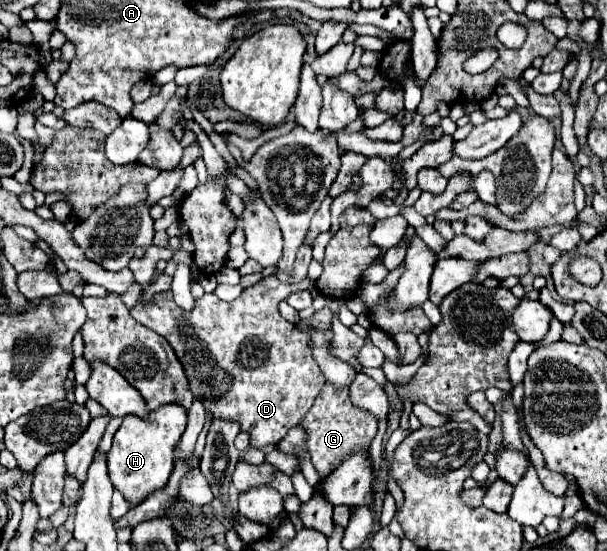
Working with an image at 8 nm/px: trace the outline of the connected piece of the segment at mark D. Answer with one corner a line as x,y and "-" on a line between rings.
267,275
253,287
243,289
243,293
229,303
215,295
203,295
195,301
195,307
185,313
177,309
171,293
159,293
153,301
147,301
147,305
143,297
139,297
131,315
169,341
189,377
189,391
193,395
201,393
205,411
209,411
213,419
237,421
241,431
251,435
251,447
265,449
277,445
285,433
305,417
325,383
319,365
311,357
307,333
297,331
295,325
277,311
281,299
313,286
309,277
300,283
285,285
275,275

